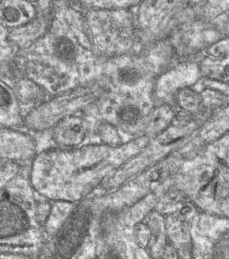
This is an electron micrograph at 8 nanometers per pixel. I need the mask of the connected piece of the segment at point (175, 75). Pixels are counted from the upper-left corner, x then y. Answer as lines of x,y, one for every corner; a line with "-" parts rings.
176,60
168,69
158,75
154,84
154,97
157,104
167,104
176,111
180,111
176,103
176,94
182,88
189,88
202,77
198,60

